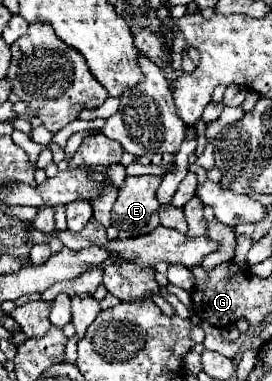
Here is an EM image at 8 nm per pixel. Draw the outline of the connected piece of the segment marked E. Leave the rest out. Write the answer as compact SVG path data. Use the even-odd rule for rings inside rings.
M128 176L122 190L118 190L114 202L114 228L122 240L150 234L160 226L160 204L156 200L160 182L160 176Z

